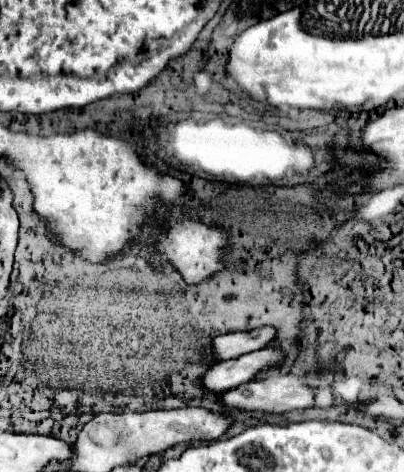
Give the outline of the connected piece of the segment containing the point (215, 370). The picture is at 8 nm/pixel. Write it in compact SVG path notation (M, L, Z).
M266 347L260 351L246 353L232 361L222 361L212 365L202 377L200 383L204 389L212 393L222 393L224 389L232 389L240 383L252 381L258 373L276 367L282 361L282 353L274 347Z

